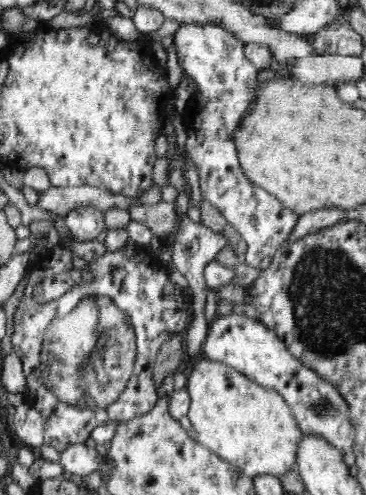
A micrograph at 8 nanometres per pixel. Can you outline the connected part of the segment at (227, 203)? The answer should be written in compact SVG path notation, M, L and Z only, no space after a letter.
M181 24L173 37L178 63L197 84L197 89L191 95L182 116L184 129L188 133L187 153L189 153L189 159L195 165L195 171L199 175L201 194L205 201L208 201L223 214L223 217L247 242L244 264L262 271L269 267L273 261L274 253L279 246L283 245L286 235L296 224L298 217L265 188L249 179L249 176L245 174L244 167L241 166L241 160L239 160L235 135L237 131L241 130L241 123L244 123L249 111L252 111L253 107L257 105L261 91L261 83L257 79L260 69L257 69L253 62L245 57L244 43L221 27L211 24Z

